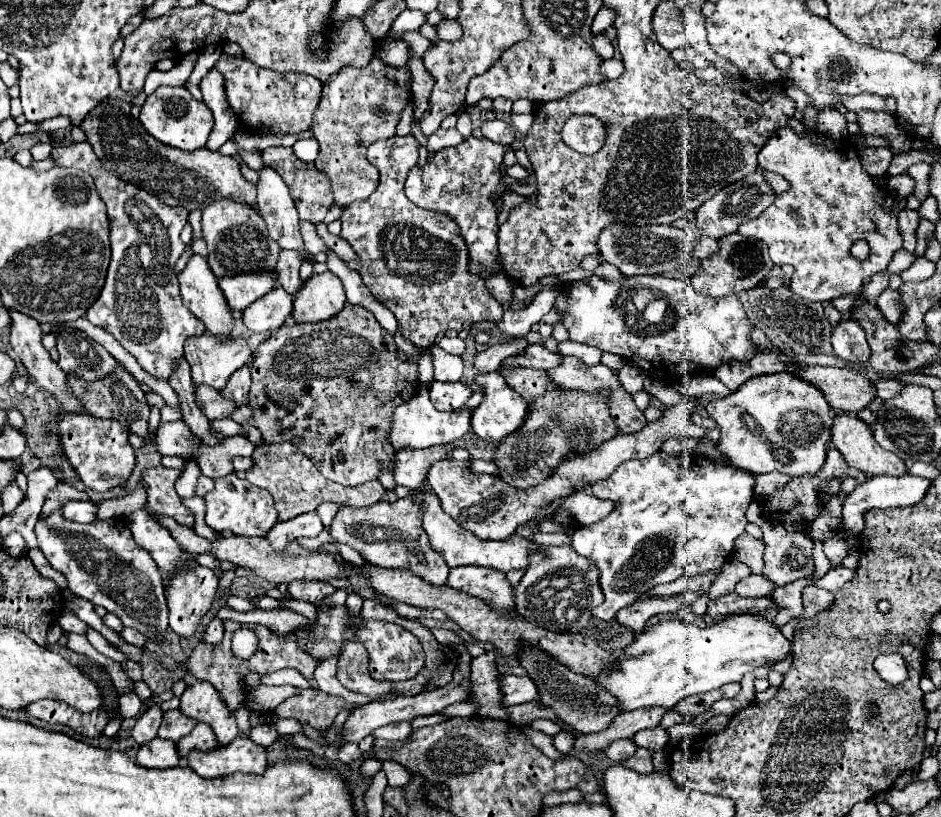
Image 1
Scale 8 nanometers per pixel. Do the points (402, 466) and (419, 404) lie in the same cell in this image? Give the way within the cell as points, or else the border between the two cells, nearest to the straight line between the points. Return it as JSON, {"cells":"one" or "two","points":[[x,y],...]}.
{"cells":"two","points":[[396,452],[400,452],[401,450],[420,450],[430,448],[431,446],[452,443]]}

